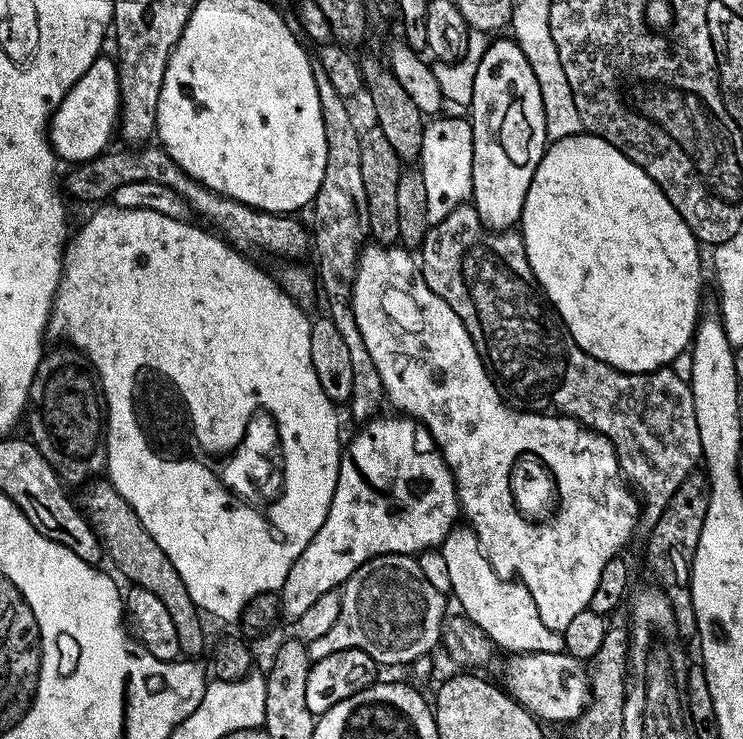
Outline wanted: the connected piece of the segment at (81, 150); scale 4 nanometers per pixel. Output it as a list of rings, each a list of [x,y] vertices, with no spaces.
[[[101,54],[96,61],[70,86],[66,98],[62,98],[60,105],[56,107],[56,113],[48,121],[46,133],[52,151],[61,161],[76,160],[83,162],[92,160],[96,156],[103,156],[108,144],[118,132],[120,119],[120,83],[116,73],[115,59],[110,55]]]

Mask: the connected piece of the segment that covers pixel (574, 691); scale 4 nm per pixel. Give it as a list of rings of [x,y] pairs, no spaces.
[[[521,652],[507,657],[503,687],[509,695],[541,721],[577,720],[588,707],[590,685],[589,669],[569,652]]]

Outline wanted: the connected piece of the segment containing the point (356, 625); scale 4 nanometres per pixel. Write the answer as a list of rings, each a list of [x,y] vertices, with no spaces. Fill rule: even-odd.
[[[415,555],[399,556],[375,556],[368,560],[342,585],[340,592],[340,609],[338,618],[322,638],[311,641],[308,644],[308,657],[314,662],[326,658],[335,652],[341,652],[347,648],[357,648],[370,658],[374,658],[377,665],[384,664],[408,664],[427,657],[432,647],[439,645],[446,623],[446,611],[444,612],[445,593],[434,590],[432,583],[422,574],[422,566]]]

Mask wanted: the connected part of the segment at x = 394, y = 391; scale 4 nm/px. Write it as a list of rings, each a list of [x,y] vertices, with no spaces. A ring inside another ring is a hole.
[[[369,243],[361,251],[360,261],[356,263],[356,277],[352,280],[352,309],[354,310],[354,318],[358,322],[358,330],[362,330],[362,342],[366,342],[366,350],[370,350],[370,358],[374,358],[374,366],[378,366],[378,374],[382,378],[385,397],[390,401],[390,404],[392,400],[393,406],[396,407],[393,409],[399,410],[409,418],[419,420],[428,431],[440,457],[444,459],[448,464],[448,469],[452,471],[452,476],[456,480],[456,496],[460,500],[460,511],[463,519],[469,520],[465,521],[476,533],[480,548],[484,551],[484,557],[499,576],[515,578],[523,584],[530,594],[530,598],[534,598],[534,606],[538,606],[540,621],[550,630],[563,634],[566,626],[570,626],[570,622],[576,615],[589,611],[594,598],[594,589],[598,587],[598,577],[602,575],[602,566],[606,566],[606,562],[610,562],[610,558],[619,556],[625,551],[623,548],[627,546],[628,539],[636,532],[636,523],[641,523],[642,520],[641,501],[620,470],[620,463],[616,457],[614,446],[599,432],[584,427],[580,421],[572,416],[521,410],[519,407],[516,407],[517,409],[511,408],[507,404],[509,401],[502,395],[481,349],[470,338],[462,318],[458,318],[455,310],[445,300],[438,298],[438,294],[434,294],[434,290],[430,290],[430,286],[426,286],[426,278],[420,273],[417,257],[411,251],[401,250],[396,246]],[[520,452],[536,452],[536,456],[540,456],[540,460],[548,460],[548,464],[552,464],[552,472],[556,472],[556,480],[560,480],[560,492],[564,492],[564,512],[560,512],[560,516],[556,516],[556,520],[552,520],[552,524],[544,524],[544,528],[532,528],[532,522],[524,524],[524,520],[520,520],[520,516],[516,516],[516,512],[512,512],[512,496],[508,496],[508,468],[512,468],[512,460],[516,460],[516,456],[520,456]]]

